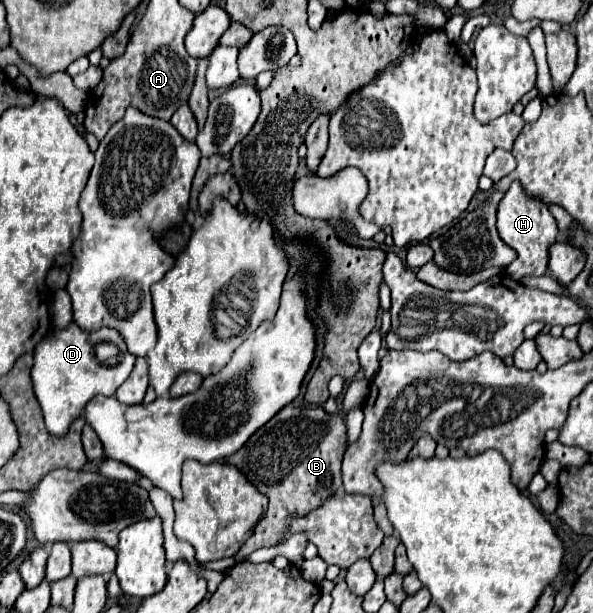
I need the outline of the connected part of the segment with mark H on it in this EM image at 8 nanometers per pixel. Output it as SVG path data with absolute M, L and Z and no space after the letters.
M514 181L510 185L510 189L504 193L504 197L498 205L498 235L518 255L516 261L506 267L506 273L514 281L520 281L526 275L540 277L546 273L546 269L548 269L548 245L552 245L556 241L558 225L556 225L556 219L550 215L550 211L542 203L534 201L532 197L526 197L526 193L518 181Z

